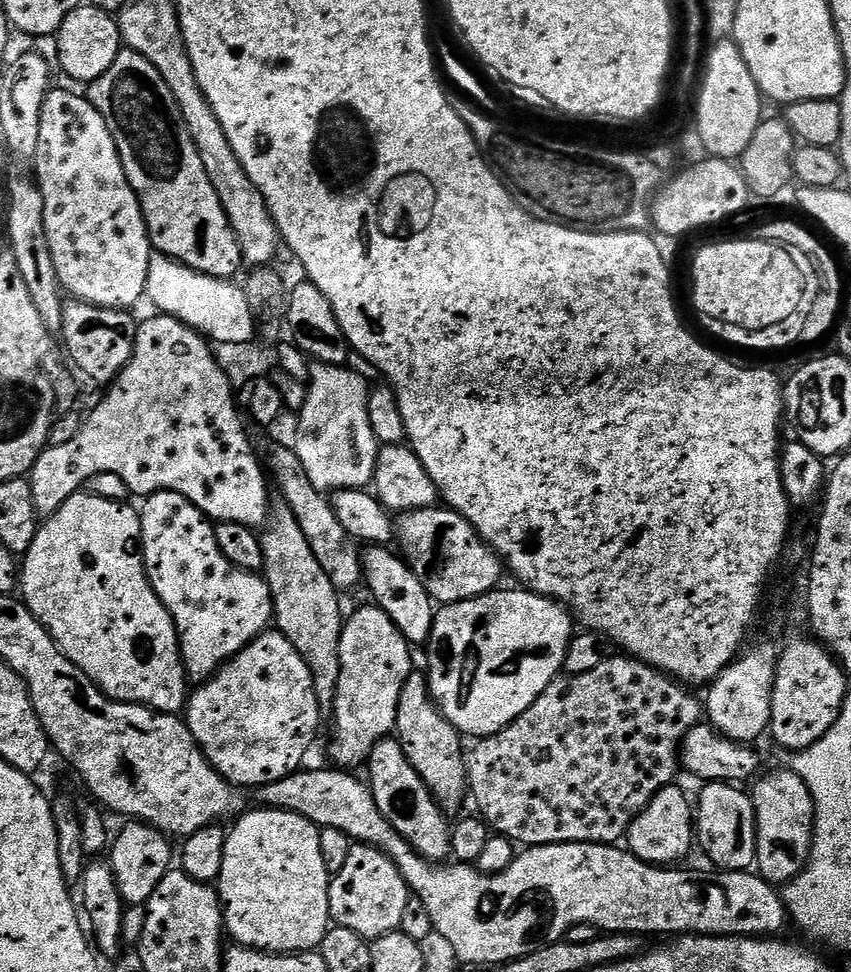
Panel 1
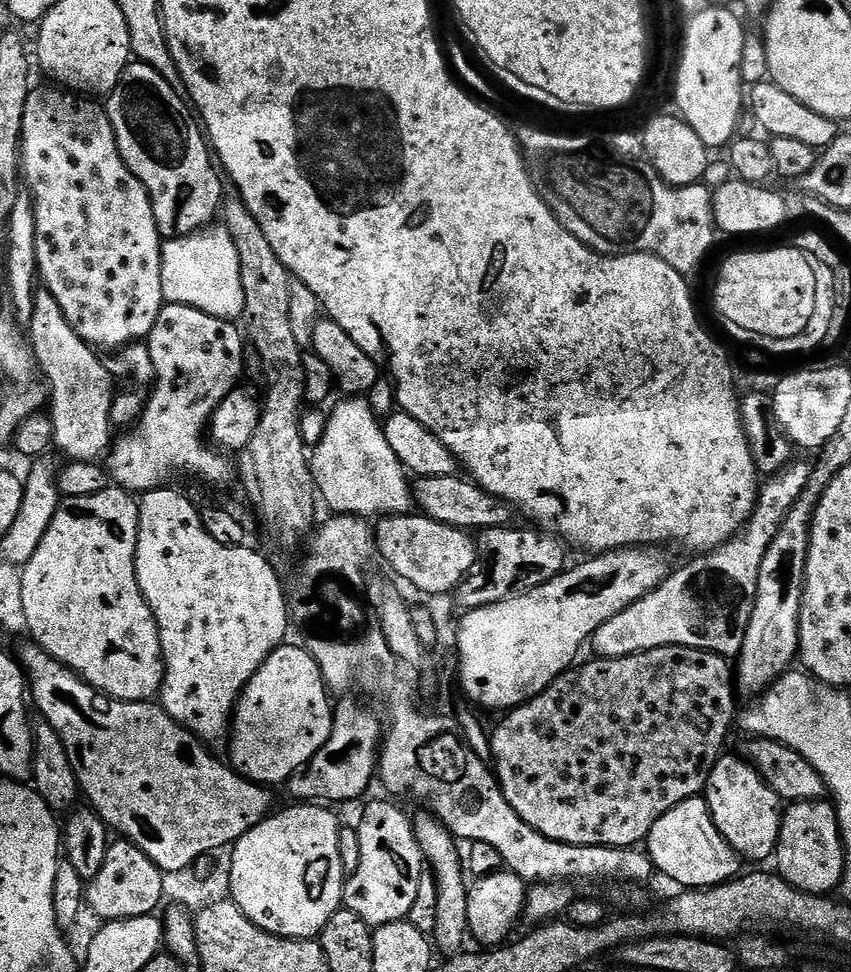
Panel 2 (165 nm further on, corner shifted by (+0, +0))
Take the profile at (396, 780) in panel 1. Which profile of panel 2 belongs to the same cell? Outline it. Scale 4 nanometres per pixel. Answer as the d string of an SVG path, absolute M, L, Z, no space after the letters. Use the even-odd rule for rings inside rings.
M429 813L417 815L413 821L415 838L423 854L425 863L429 866L432 877L436 880L438 890L438 910L434 918L434 930L430 933L435 947L444 954L456 954L465 947L464 939L469 939L468 919L466 918L466 898L468 897L469 881L466 877L466 868L462 852L459 852L459 843L447 827L435 816Z

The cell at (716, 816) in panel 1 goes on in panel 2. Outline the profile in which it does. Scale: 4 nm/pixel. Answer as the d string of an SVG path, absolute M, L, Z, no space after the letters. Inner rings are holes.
M721 755L710 770L710 778L702 793L710 806L714 826L718 826L722 838L726 838L726 842L730 842L733 850L745 861L771 861L776 851L785 805L747 759L728 755Z

